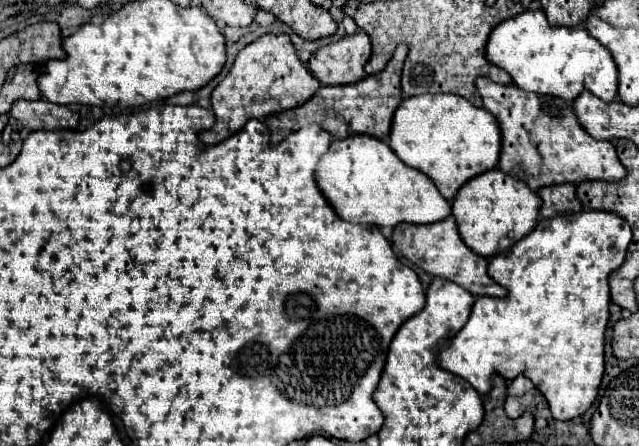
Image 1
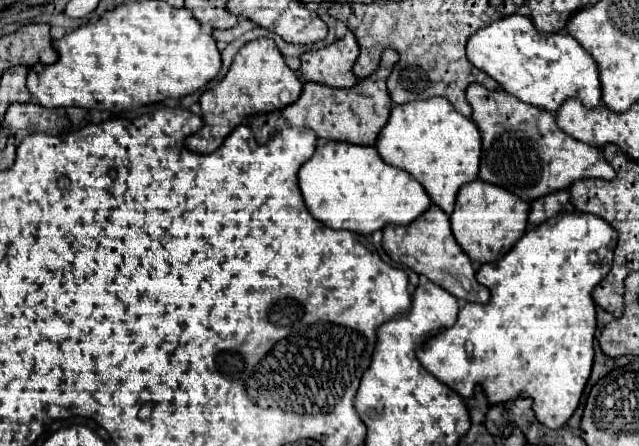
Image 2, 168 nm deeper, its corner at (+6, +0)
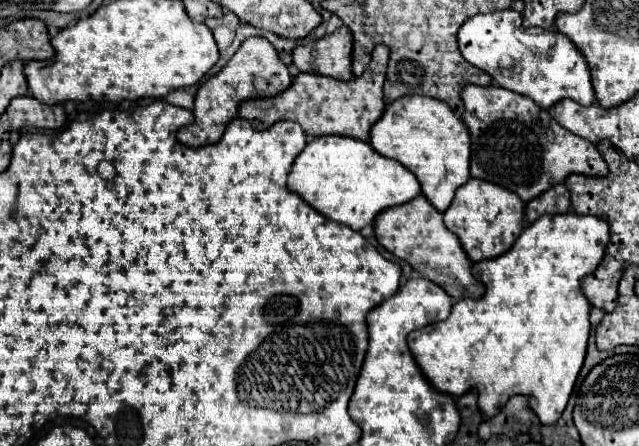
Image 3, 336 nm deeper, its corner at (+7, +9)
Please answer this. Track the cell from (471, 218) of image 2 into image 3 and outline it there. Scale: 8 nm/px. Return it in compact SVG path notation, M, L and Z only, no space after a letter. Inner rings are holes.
M469 178L467 184L463 184L459 192L455 192L451 206L443 212L443 222L459 238L459 244L465 250L467 258L479 262L497 258L513 246L523 230L523 210L525 204L513 192L507 192L505 188L479 178Z

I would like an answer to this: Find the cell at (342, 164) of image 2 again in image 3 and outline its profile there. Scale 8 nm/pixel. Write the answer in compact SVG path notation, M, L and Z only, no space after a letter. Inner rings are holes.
M317 136L309 140L293 164L289 188L319 214L357 232L369 226L381 210L405 204L419 194L419 182L407 168L377 154L367 142L347 136Z

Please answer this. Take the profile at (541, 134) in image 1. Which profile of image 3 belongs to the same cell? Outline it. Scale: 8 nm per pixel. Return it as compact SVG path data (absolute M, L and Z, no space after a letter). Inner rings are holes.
M469 84L461 92L461 100L465 106L461 120L471 134L471 176L473 178L481 178L481 180L499 184L499 186L515 192L523 202L529 202L529 200L537 198L539 194L547 192L547 188L561 184L569 174L607 176L607 164L601 158L595 144L591 144L589 140L583 140L581 136L567 132L563 126L559 126L549 116L547 110L539 108L527 96L521 96L521 94L501 88L501 86L483 88L483 86Z

